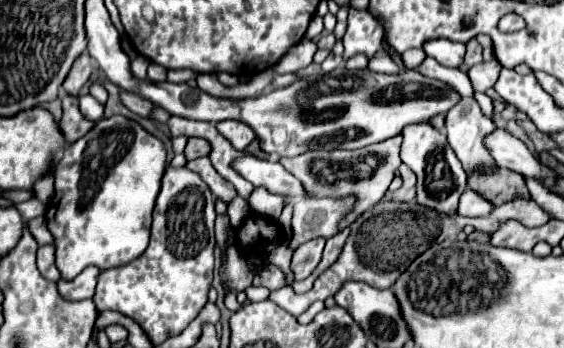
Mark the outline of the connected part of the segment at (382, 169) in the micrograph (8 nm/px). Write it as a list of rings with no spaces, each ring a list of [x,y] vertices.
[[[393,136],[385,142],[379,144],[371,144],[359,150],[313,150],[307,154],[301,154],[297,158],[285,158],[281,160],[281,164],[285,166],[285,170],[289,170],[291,174],[295,174],[297,180],[303,182],[305,192],[309,198],[343,198],[343,196],[353,196],[355,204],[353,210],[341,220],[341,226],[337,228],[337,232],[345,230],[359,214],[363,214],[367,208],[371,208],[373,204],[377,204],[391,180],[395,178],[395,172],[399,168],[399,146],[401,146],[401,136]]]

